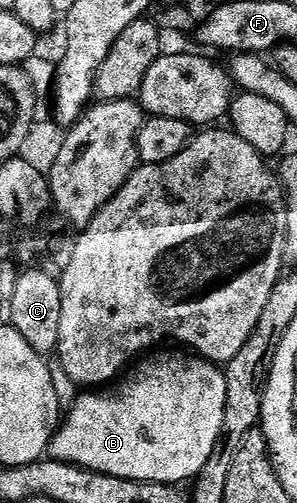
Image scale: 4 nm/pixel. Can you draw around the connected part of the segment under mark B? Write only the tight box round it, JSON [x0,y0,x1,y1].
[49,349,227,485]

